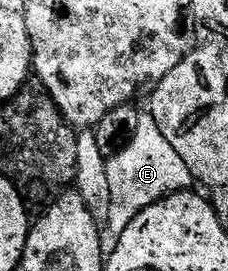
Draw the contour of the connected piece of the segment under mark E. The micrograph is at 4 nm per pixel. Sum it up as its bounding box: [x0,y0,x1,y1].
[106,113,192,237]

